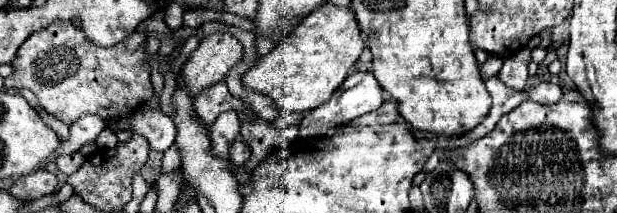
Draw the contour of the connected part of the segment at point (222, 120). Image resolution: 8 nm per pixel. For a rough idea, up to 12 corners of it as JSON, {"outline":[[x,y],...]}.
{"outline":[[235,111],[221,113],[209,127],[211,153],[229,159],[237,139]]}

